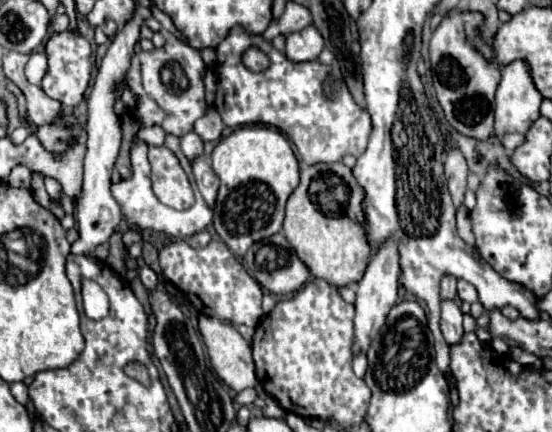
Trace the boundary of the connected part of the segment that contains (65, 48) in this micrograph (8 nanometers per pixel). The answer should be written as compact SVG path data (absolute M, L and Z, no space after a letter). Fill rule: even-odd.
M60 32L50 36L50 40L46 42L46 54L48 54L48 72L42 80L42 90L62 102L62 106L66 108L74 108L76 104L80 104L84 100L84 92L88 88L90 82L90 70L92 70L92 48L88 44L86 38L82 38L80 34L72 34L72 32Z

